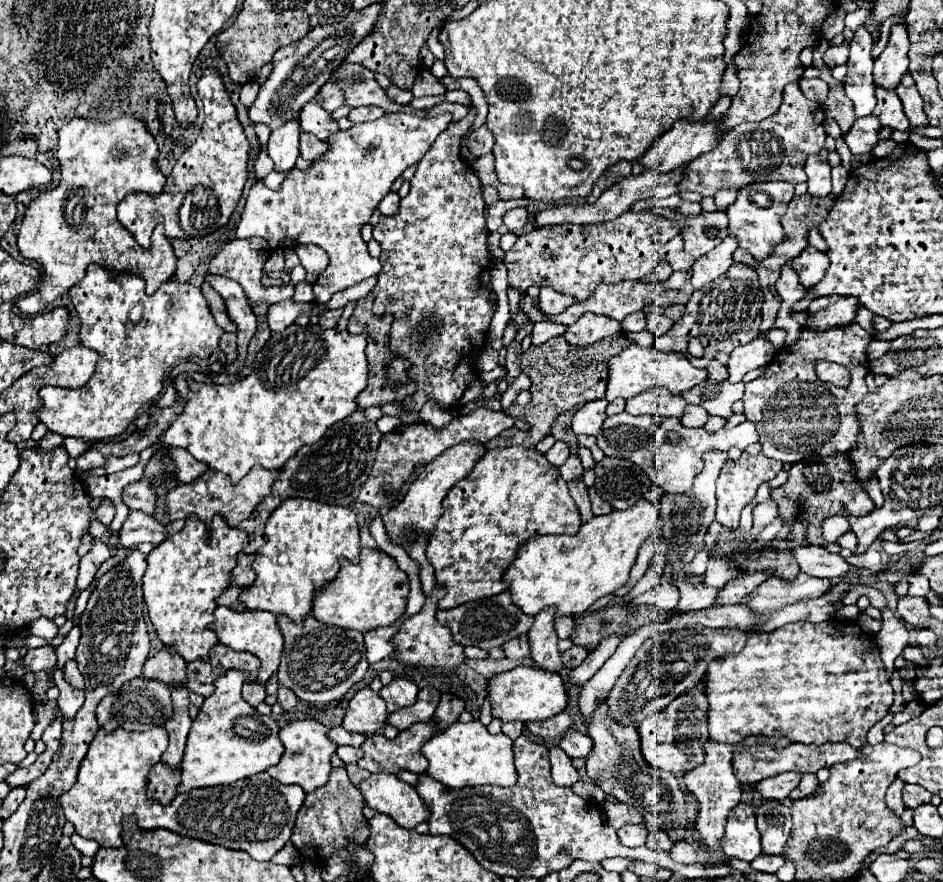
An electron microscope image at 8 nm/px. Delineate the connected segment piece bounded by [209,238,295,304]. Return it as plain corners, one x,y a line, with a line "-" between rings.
261,238
231,240
231,242
225,244
223,250
211,260
209,272
239,282
241,288
245,290
245,294
247,294
251,300
255,300
255,302
265,300
265,302
269,302
269,304
275,304
275,302
281,302
281,300
291,298
291,296
293,296
293,288
295,288
292,282
287,282
287,284
283,284
283,286
271,286
271,288
263,288
263,286
261,286
261,266
265,264
267,258
269,258
269,244
265,244
265,240
261,240

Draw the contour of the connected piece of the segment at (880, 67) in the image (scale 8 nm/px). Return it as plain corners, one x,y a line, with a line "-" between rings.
893,24
889,44
881,52
881,56
875,60
873,84
877,88
885,88
885,90
897,88
897,84
901,82
901,78
909,66
907,52
909,52
907,28
903,24

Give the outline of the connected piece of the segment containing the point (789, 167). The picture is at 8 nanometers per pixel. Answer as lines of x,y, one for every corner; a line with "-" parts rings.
799,82
785,86
785,96
781,108
761,122
745,122
725,134
725,140
713,148
713,152
701,154
697,160
689,162
687,176
679,184
679,190
693,190
701,196
713,196
721,188
743,188
751,182
771,182
783,180
789,184
805,182
805,160
811,154
819,154
825,146
823,130
825,114
817,102
805,98

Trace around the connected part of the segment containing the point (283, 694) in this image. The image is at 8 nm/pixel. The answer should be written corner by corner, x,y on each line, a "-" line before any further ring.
279,686
279,690
277,690
277,702
281,704
281,708
283,708
285,712
289,712
291,708
295,708
295,704
297,704
297,696
295,696
289,688

